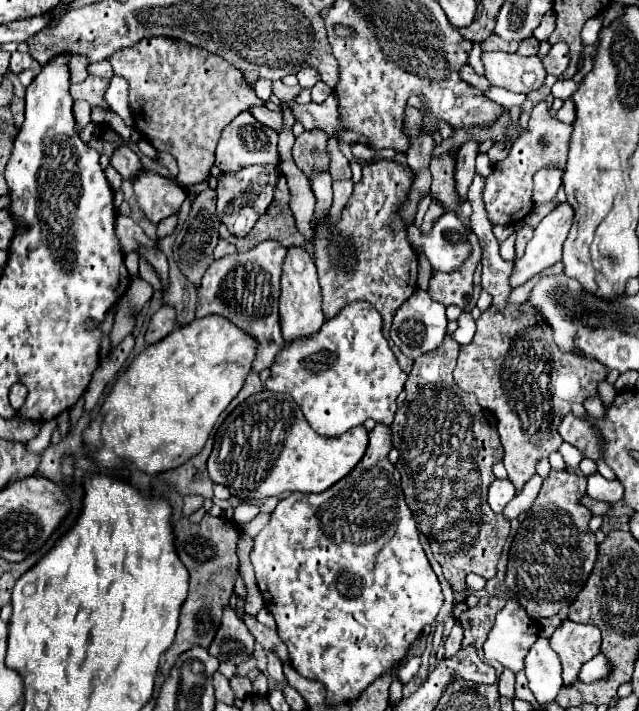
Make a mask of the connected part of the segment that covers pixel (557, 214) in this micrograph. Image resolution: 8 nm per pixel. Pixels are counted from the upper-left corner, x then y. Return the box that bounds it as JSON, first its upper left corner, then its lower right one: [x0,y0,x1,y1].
[512,202,574,286]

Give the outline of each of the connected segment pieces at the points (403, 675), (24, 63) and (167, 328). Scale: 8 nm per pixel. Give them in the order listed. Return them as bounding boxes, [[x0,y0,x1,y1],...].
[[398,656,420,684],[10,52,32,74],[146,304,178,344]]

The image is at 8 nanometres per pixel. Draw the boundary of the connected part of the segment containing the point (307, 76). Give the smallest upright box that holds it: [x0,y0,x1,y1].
[296,68,320,88]

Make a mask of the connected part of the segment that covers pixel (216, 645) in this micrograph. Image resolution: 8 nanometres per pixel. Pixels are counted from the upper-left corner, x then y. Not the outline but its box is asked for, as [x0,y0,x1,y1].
[208,608,256,664]

